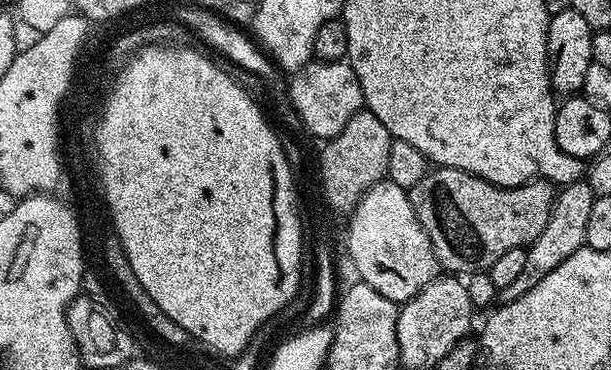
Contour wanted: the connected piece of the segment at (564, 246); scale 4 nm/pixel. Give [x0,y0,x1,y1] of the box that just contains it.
[499,180,594,303]

